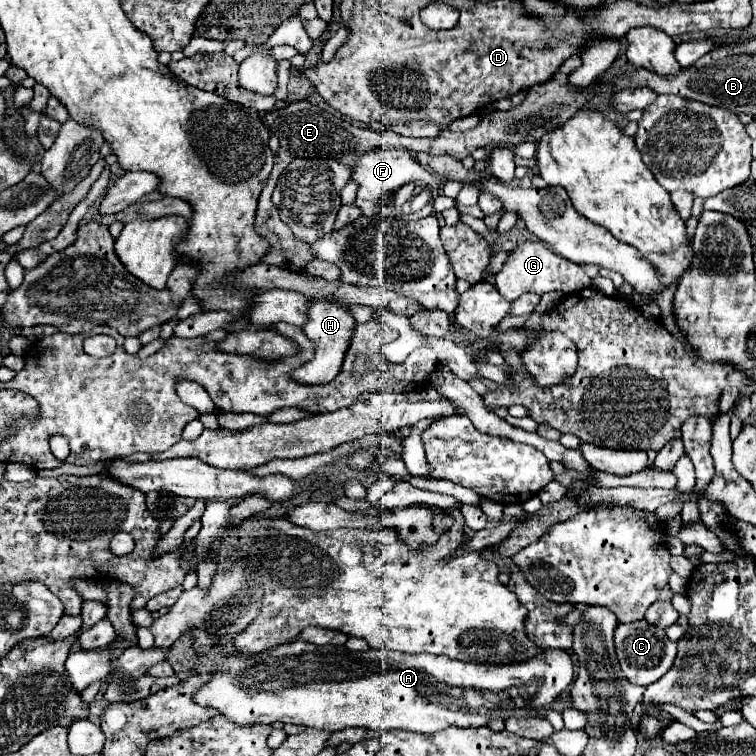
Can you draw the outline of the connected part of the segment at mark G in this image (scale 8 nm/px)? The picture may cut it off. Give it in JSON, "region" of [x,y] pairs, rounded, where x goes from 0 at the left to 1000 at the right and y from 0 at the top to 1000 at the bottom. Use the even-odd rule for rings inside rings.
{"region":[[[694,319],[673,335],[665,356],[655,364],[655,377],[660,388],[671,393],[671,398],[681,398],[692,388],[710,388],[710,390],[718,390],[724,385],[745,385],[747,390],[763,388],[761,382],[782,380],[782,366],[771,358],[769,351],[750,345],[747,340],[739,340],[716,319]]]}

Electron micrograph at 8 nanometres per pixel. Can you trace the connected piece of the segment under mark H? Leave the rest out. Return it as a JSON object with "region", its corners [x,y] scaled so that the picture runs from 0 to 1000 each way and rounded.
{"region":[[[417,398],[417,401],[411,401],[409,425],[401,433],[401,438],[419,456],[417,475],[409,478],[406,483],[396,485],[388,493],[388,501],[396,504],[396,507],[406,507],[406,509],[425,509],[425,507],[440,504],[448,496],[448,488],[454,483],[454,472],[462,462],[467,435],[470,435],[470,422],[456,403],[446,403],[443,398]]]}

